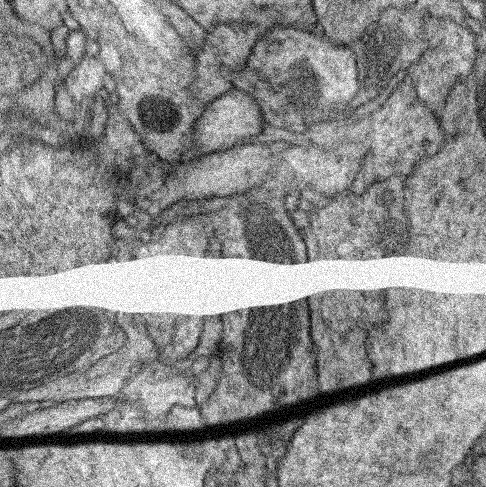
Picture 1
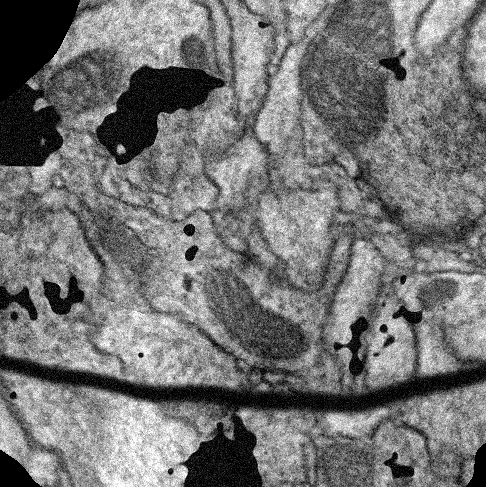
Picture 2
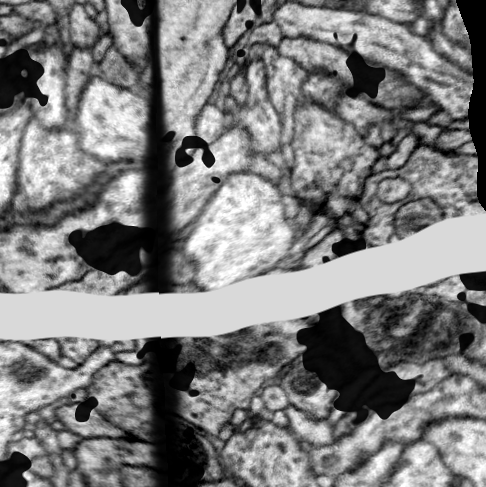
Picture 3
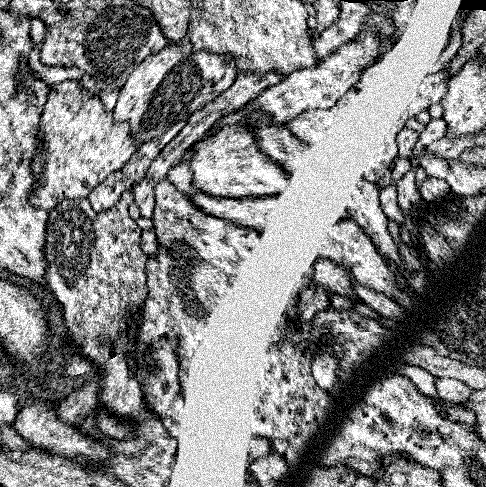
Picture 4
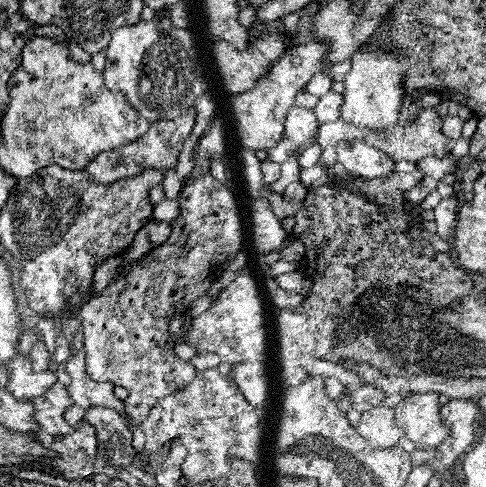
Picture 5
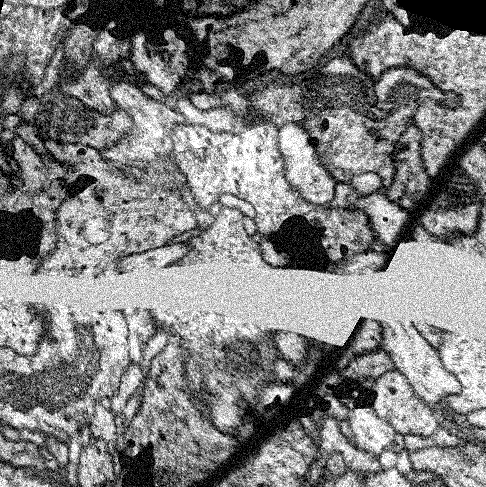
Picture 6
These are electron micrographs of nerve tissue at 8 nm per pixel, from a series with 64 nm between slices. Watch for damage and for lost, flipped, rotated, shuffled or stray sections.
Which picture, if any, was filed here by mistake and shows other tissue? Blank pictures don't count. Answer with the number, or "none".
3

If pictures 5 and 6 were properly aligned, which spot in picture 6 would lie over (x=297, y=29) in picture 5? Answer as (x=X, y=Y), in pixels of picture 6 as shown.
(x=473, y=446)

